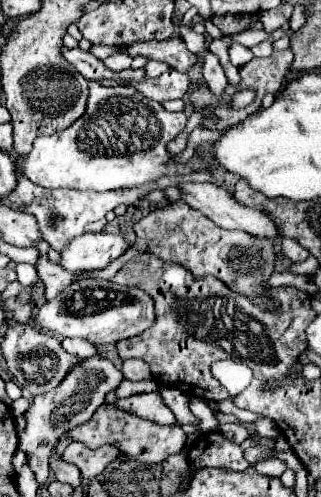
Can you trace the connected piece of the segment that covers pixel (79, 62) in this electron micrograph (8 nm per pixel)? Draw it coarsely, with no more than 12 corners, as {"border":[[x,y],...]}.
{"border":[[81,48],[63,56],[87,80],[123,82],[123,70],[109,70],[103,60]]}

